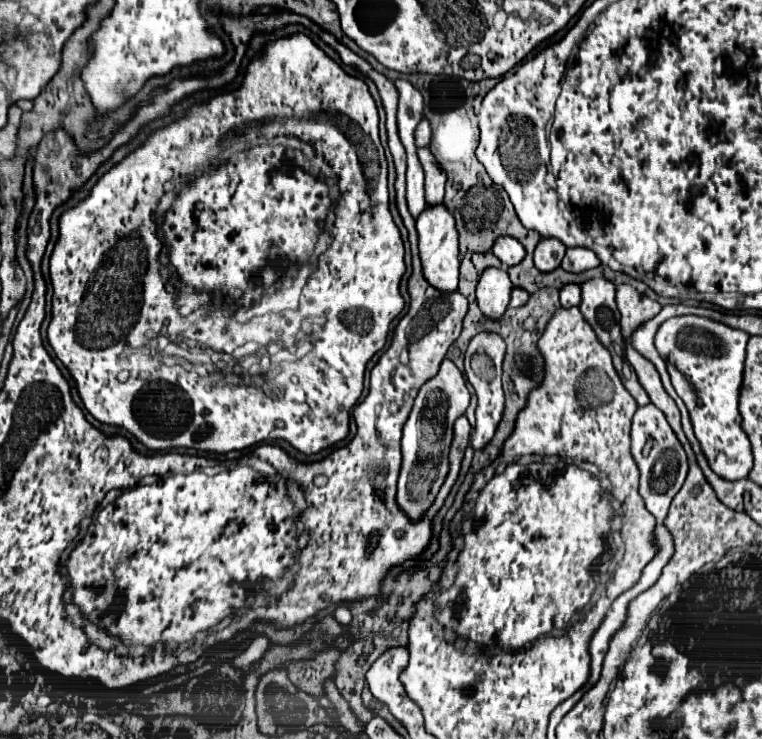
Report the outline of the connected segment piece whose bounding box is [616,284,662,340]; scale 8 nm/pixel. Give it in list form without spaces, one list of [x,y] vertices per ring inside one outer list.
[[[618,284],[616,286],[616,304],[618,310],[622,314],[622,336],[628,340],[630,332],[640,326],[642,322],[650,320],[652,316],[656,316],[660,312],[660,304],[652,298],[648,298],[646,294],[636,292],[632,286],[628,284]]]

